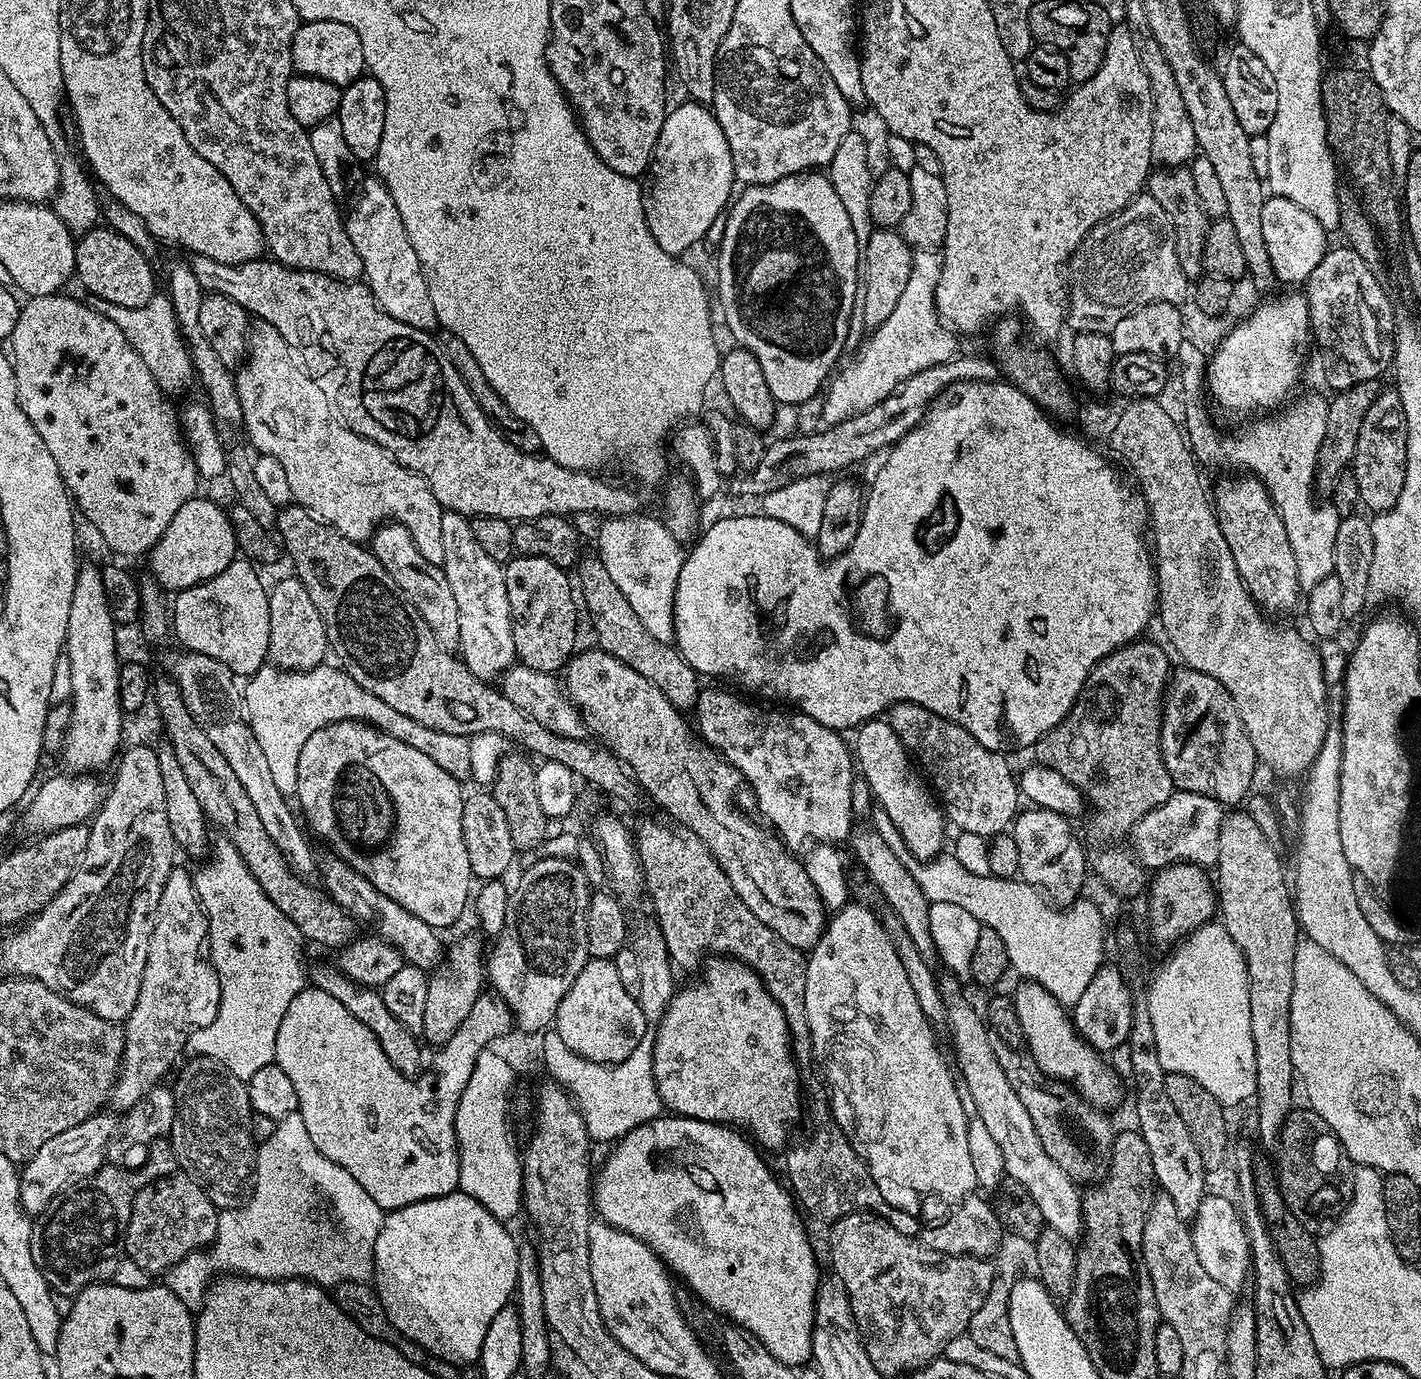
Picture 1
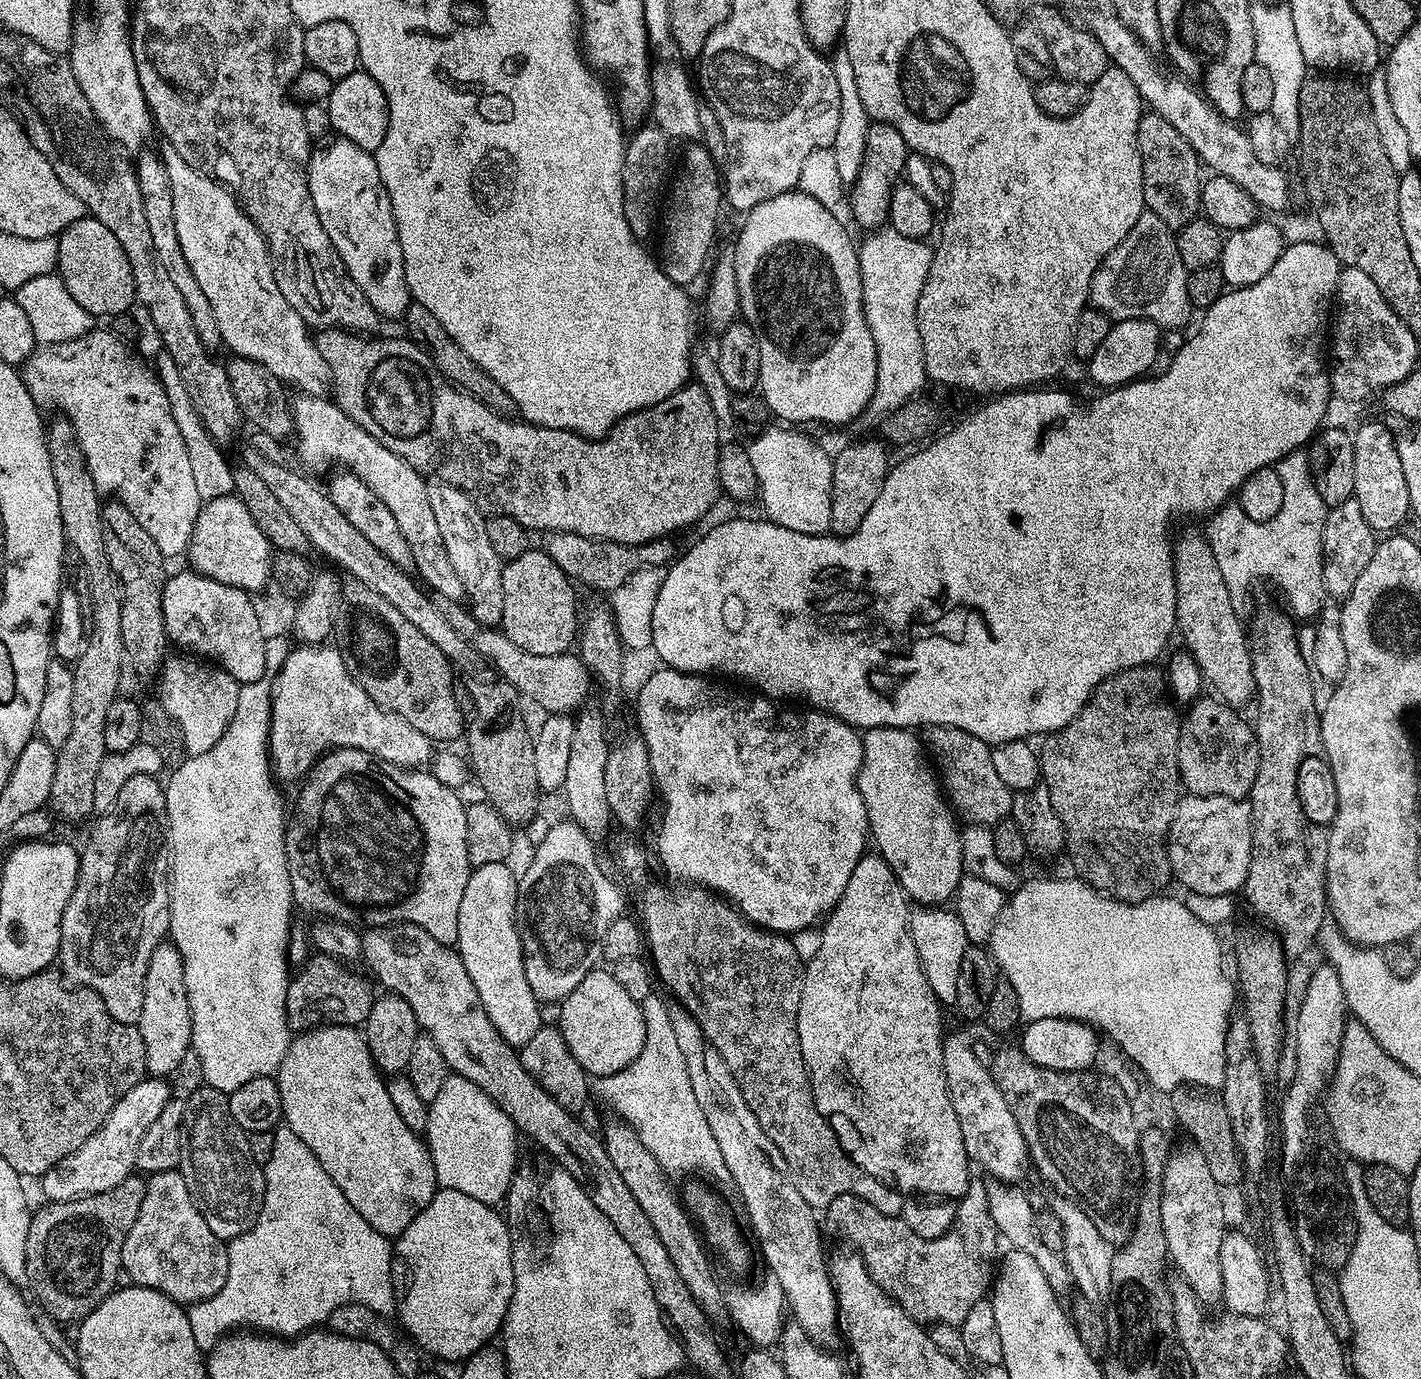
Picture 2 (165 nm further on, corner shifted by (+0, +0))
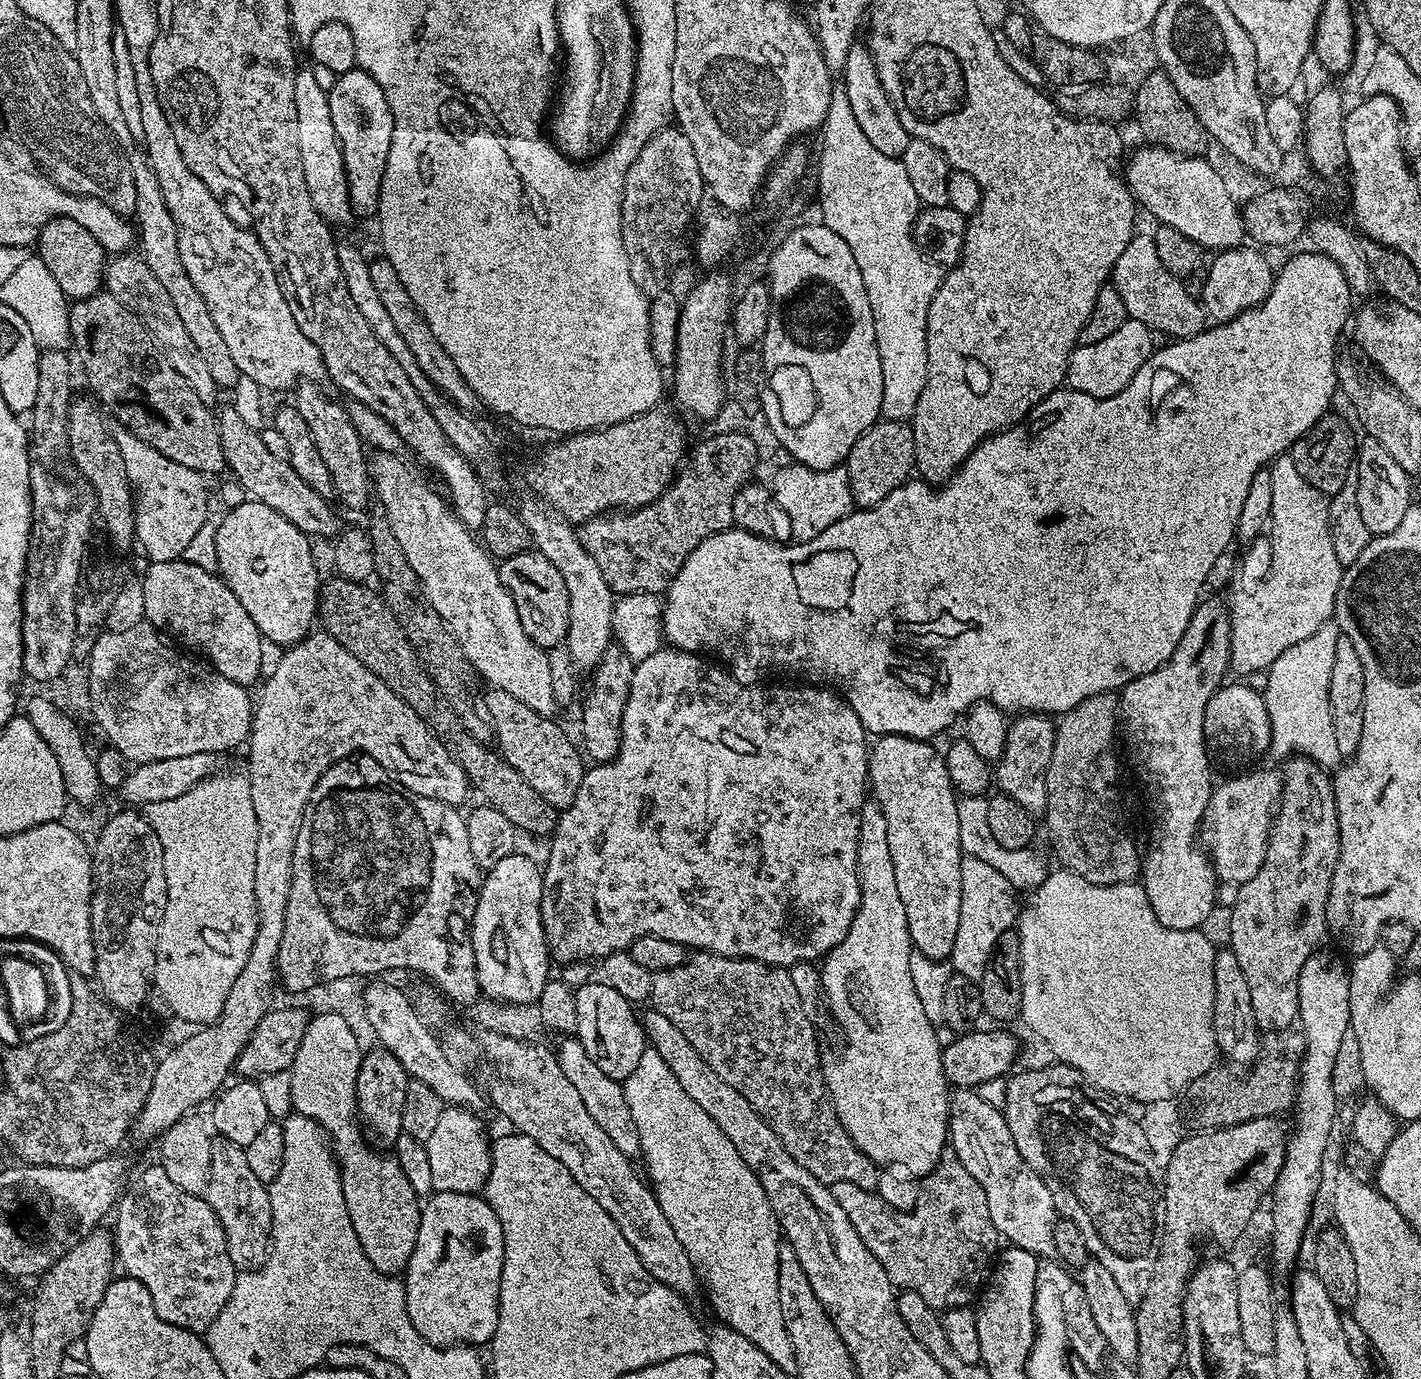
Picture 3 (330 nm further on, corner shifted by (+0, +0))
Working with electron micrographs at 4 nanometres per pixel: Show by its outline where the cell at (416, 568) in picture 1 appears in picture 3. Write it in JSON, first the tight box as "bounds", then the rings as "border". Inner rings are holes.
{"bounds":[294,382,374,509],"border":[[[308,382],[297,383],[294,389],[294,407],[306,418],[311,437],[314,438],[314,443],[318,446],[327,469],[330,470],[335,499],[340,499],[348,508],[367,509],[374,496],[374,485],[370,475],[369,457],[364,457],[366,445],[361,440],[358,430],[354,430],[354,422],[348,414],[347,407],[343,403],[340,405],[338,401],[331,400],[318,385],[304,383]]]}

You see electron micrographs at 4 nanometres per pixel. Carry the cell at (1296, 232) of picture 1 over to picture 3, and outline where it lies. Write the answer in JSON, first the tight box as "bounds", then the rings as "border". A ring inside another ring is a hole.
{"bounds":[1199,246,1274,322],"border":[[[1252,246],[1225,248],[1217,251],[1212,265],[1207,265],[1205,284],[1199,301],[1212,322],[1227,322],[1238,314],[1251,308],[1259,308],[1260,304],[1270,294],[1274,279],[1274,268],[1268,265],[1263,251]],[[1256,251],[1256,252],[1255,252]],[[1261,252],[1261,253],[1260,253]]]}

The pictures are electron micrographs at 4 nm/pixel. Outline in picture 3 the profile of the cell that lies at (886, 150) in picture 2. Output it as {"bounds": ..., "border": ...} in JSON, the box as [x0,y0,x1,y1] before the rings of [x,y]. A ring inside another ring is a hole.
{"bounds":[842,42,910,157],"border":[[[856,42],[853,44],[846,56],[842,83],[850,100],[850,107],[854,110],[854,117],[858,121],[859,129],[866,134],[867,141],[881,154],[900,157],[906,150],[910,137],[906,126],[902,126],[902,121],[898,118],[898,110],[894,110],[894,102],[890,102],[886,90],[882,90],[882,78],[878,78],[878,70],[874,66],[867,43]]]}

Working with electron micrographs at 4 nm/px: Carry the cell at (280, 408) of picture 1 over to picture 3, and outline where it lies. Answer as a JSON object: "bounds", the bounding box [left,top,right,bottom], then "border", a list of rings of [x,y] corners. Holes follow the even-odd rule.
{"bounds":[370,452,558,717],"border":[[[376,452],[370,460],[370,475],[378,503],[386,506],[390,530],[394,530],[398,546],[402,546],[406,562],[414,566],[414,574],[418,574],[426,590],[426,598],[430,598],[434,610],[438,610],[446,627],[455,634],[462,646],[462,654],[466,654],[466,658],[472,663],[472,669],[483,683],[485,680],[492,688],[506,690],[506,694],[518,698],[518,702],[526,702],[530,710],[538,710],[538,714],[555,717],[558,705],[553,680],[550,679],[548,652],[535,644],[526,630],[522,630],[514,598],[502,582],[497,561],[488,555],[488,549],[481,546],[477,537],[460,521],[449,501],[441,493],[440,497],[406,461],[400,459],[404,458],[394,452]]]}

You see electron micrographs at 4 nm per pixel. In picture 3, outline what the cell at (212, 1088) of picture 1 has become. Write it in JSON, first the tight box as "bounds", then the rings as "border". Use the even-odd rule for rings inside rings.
{"bounds":[206,1142,272,1266],"border":[[[220,1142],[212,1149],[212,1161],[210,1162],[210,1182],[206,1199],[214,1210],[218,1222],[222,1222],[222,1230],[226,1234],[228,1253],[230,1258],[238,1266],[256,1266],[267,1257],[272,1243],[272,1211],[270,1210],[269,1185],[261,1180],[250,1170],[246,1162],[244,1149],[237,1144]]]}

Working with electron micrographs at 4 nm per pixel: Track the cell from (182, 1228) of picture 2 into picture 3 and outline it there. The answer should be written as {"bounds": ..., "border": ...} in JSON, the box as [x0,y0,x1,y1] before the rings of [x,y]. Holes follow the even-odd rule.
{"bounds":[114,1166,238,1333],"border":[[[153,1166],[138,1173],[136,1181],[123,1189],[114,1209],[115,1216],[114,1239],[119,1267],[124,1267],[131,1279],[142,1282],[142,1286],[150,1290],[150,1299],[154,1301],[154,1310],[158,1310],[158,1318],[191,1332],[207,1333],[214,1318],[222,1314],[222,1306],[226,1306],[238,1275],[238,1265],[228,1253],[222,1222],[218,1222],[207,1199],[178,1190],[178,1186],[170,1182],[164,1168]]]}

